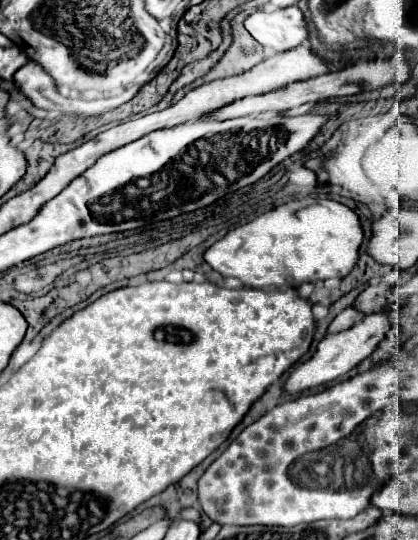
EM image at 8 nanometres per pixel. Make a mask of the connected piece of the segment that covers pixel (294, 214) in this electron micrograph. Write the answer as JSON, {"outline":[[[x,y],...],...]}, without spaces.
{"outline":[[[305,199],[279,205],[231,229],[203,253],[203,259],[211,269],[223,277],[237,277],[245,287],[281,289],[315,279],[345,277],[357,263],[361,243],[359,217],[347,205],[331,199]]]}

